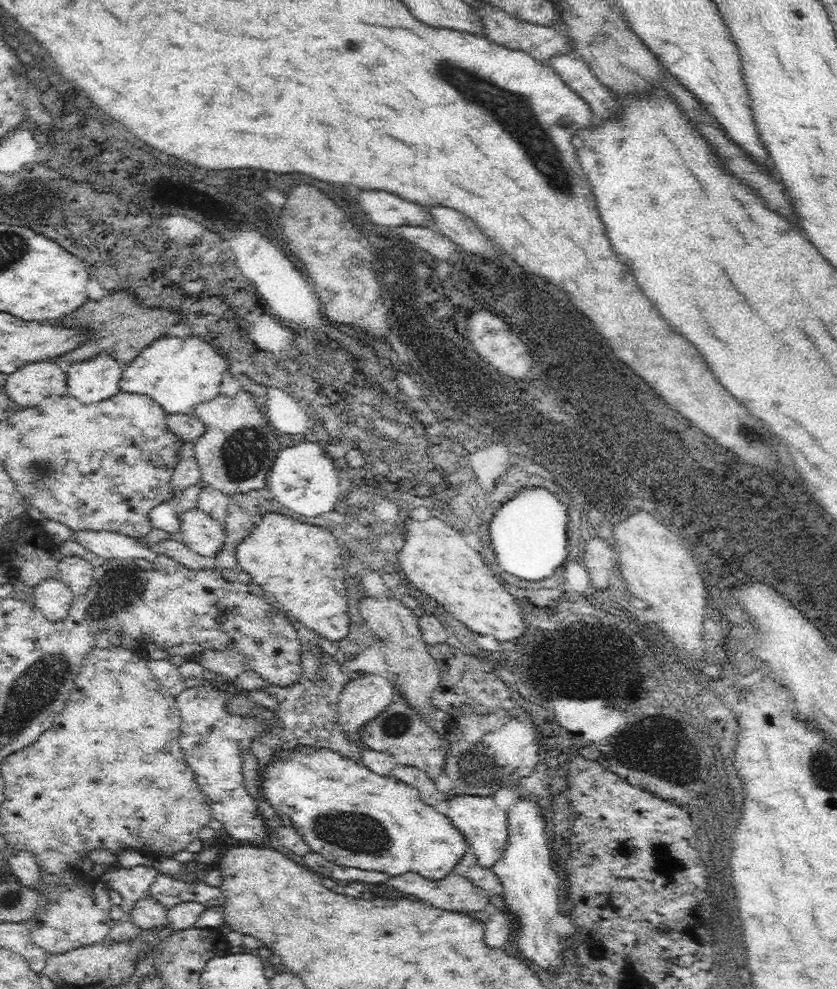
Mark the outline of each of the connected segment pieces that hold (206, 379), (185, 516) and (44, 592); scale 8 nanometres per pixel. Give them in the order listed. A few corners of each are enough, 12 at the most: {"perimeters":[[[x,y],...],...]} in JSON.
{"perimeters":[[[204,338],[152,342],[121,392],[166,414],[219,395],[228,364]],[[198,508],[180,512],[182,542],[216,556],[226,532]],[[44,578],[31,601],[50,621],[62,620],[75,596],[59,578]]]}

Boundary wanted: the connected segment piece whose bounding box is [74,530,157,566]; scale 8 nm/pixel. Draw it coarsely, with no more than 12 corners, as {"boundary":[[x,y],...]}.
{"boundary":[[76,530],[74,538],[105,560],[149,566],[157,557],[134,537]]}

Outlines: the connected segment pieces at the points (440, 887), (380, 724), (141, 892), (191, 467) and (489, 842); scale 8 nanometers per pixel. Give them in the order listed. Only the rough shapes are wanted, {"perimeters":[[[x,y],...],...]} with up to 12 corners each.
{"perimeters":[[[410,871],[385,884],[444,910],[490,909],[490,894],[454,872]],[[397,692],[358,736],[418,767],[445,770],[448,741]],[[118,866],[100,875],[121,894],[129,917],[158,875],[153,866]],[[194,443],[178,450],[179,464],[170,479],[172,497],[201,481]],[[492,797],[447,798],[448,818],[490,868],[504,852],[507,812]]]}

